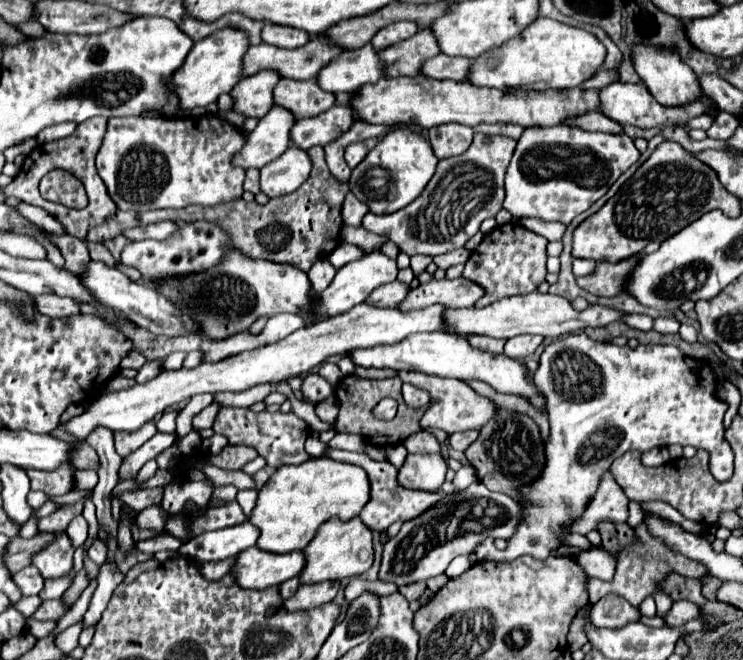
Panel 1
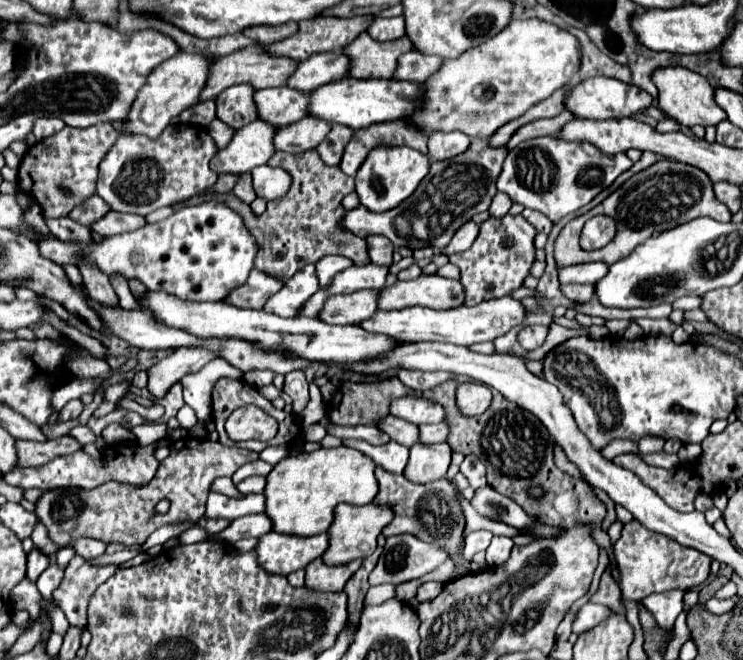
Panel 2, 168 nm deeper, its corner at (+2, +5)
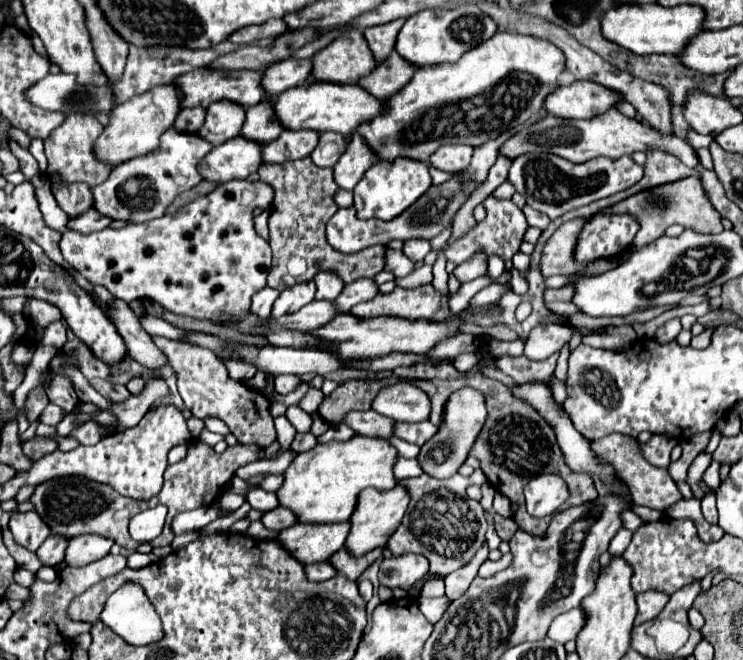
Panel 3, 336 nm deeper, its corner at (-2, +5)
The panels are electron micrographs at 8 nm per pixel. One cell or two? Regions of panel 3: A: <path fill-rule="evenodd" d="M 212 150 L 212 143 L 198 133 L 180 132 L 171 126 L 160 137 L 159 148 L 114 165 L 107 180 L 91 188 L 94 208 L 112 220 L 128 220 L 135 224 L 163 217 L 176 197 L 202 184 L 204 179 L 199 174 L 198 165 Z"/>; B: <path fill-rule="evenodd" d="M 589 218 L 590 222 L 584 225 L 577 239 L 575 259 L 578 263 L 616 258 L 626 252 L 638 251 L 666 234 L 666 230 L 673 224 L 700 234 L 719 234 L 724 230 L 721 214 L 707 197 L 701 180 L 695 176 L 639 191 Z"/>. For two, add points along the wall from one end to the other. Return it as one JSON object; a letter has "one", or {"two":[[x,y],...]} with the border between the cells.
{"A":"one","B":{"two":[[599,212],[628,213],[634,218],[638,228],[630,242],[630,251]]}}

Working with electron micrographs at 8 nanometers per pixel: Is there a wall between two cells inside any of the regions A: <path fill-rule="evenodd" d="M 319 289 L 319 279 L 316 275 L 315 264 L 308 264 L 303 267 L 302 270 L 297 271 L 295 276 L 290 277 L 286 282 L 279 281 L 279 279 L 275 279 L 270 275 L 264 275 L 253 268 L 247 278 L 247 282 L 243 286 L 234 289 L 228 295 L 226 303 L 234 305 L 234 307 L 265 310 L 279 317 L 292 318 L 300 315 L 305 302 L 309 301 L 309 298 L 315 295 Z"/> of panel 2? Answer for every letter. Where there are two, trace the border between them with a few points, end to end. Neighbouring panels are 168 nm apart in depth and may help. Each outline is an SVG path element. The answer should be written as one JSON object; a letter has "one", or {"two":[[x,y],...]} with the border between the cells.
{"A":{"two":[[284,282],[283,286],[262,306],[263,309]]}}

